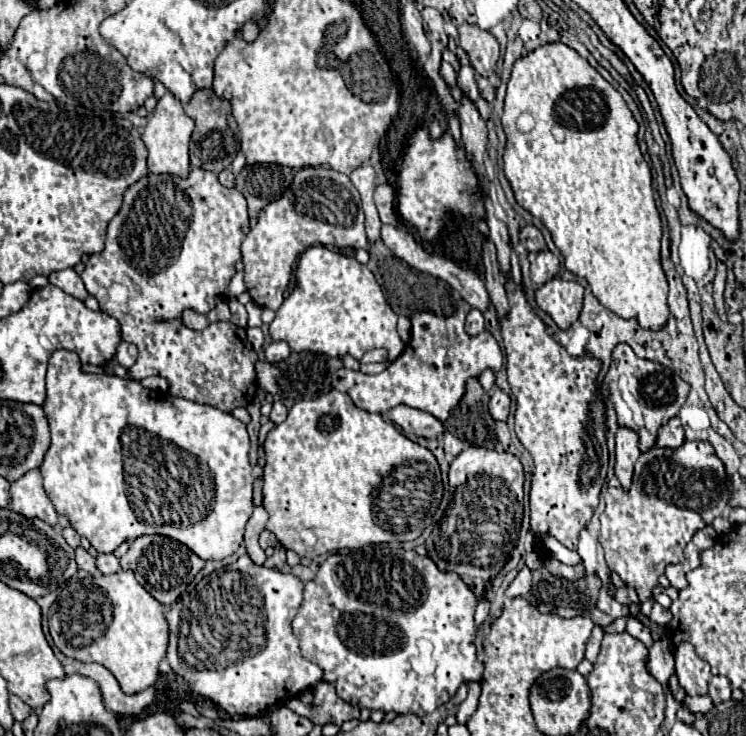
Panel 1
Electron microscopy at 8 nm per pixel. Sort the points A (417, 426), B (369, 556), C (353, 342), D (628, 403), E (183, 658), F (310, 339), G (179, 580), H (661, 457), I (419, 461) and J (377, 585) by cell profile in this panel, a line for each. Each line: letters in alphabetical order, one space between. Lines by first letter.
A
B J
C F
D
E
G
H
I

